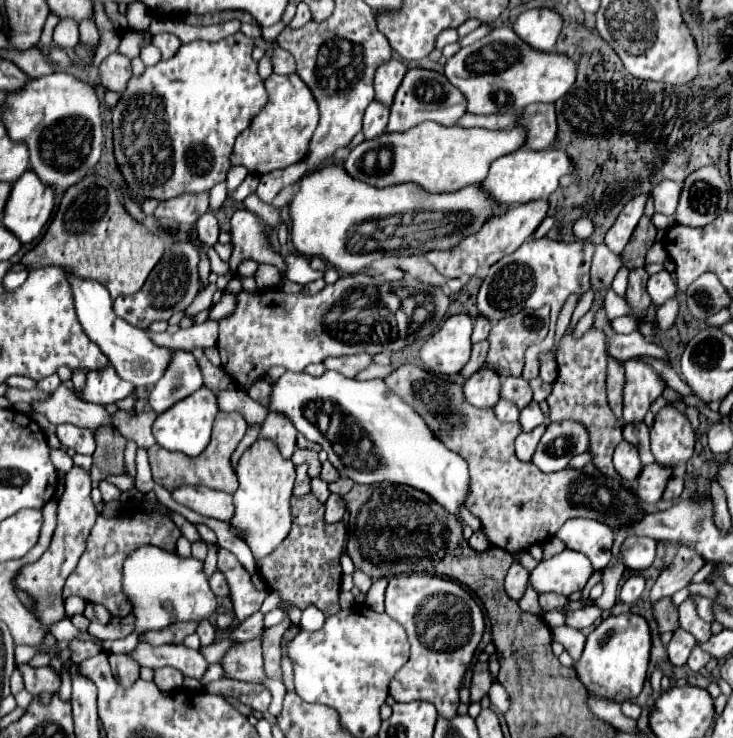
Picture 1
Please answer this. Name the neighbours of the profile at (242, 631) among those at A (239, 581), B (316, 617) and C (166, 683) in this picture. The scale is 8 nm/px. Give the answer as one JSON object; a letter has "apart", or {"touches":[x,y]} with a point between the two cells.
{"A":{"touches":[248,617]},"B":"apart","C":"apart"}

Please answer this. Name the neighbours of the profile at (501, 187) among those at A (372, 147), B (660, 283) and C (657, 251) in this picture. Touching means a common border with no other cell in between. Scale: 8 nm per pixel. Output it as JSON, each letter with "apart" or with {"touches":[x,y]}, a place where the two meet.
{"A":{"touches":[500,157]},"B":"apart","C":"apart"}

